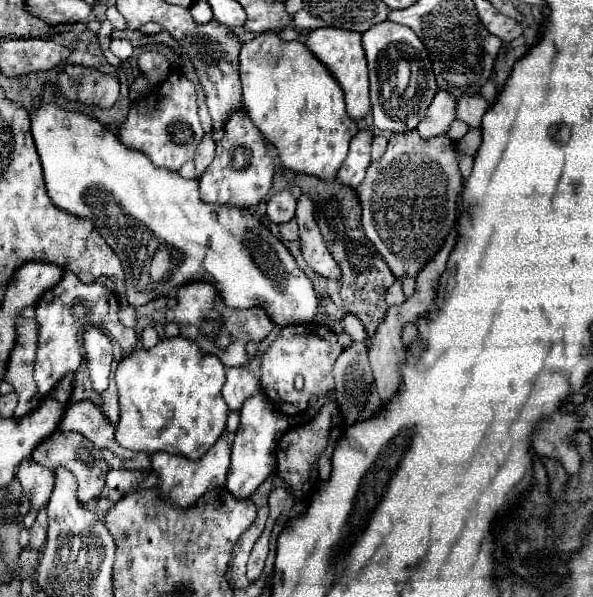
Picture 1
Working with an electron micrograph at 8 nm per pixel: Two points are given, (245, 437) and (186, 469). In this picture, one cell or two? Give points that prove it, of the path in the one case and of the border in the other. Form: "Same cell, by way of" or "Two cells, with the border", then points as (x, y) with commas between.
Two cells, with the border (225, 487), (227, 473), (229, 470), (229, 461), (231, 458), (231, 442)

